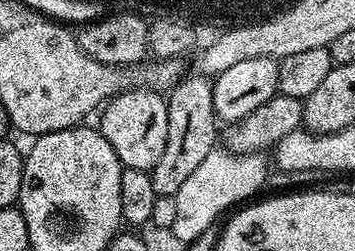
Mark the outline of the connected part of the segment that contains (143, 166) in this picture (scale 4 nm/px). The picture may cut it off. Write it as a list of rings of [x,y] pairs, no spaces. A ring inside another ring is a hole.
[[[144,86],[121,92],[104,105],[100,116],[99,131],[111,142],[111,150],[115,150],[122,166],[149,172],[163,158],[163,146],[167,146],[167,100],[162,93]]]

